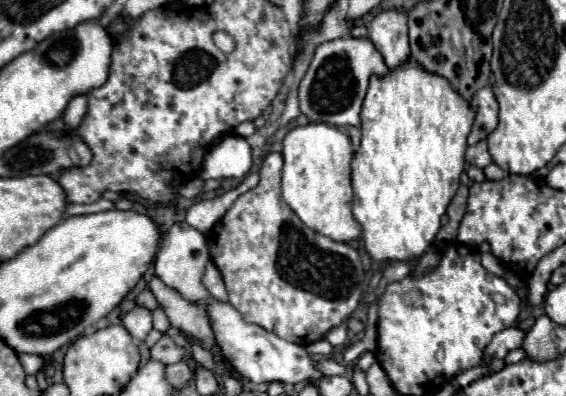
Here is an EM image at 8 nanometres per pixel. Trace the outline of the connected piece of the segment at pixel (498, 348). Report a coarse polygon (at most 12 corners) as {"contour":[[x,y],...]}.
{"contour":[[506,327],[486,347],[484,361],[504,359],[524,343],[526,331]]}

